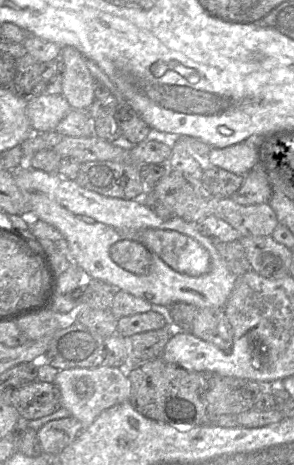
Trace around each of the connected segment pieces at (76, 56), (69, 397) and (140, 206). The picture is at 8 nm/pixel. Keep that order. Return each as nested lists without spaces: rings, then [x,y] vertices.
[[[74,47],[61,49],[63,63],[62,91],[72,110],[87,110],[94,101],[95,78],[92,76],[87,59]]]
[[[101,365],[96,368],[71,368],[58,372],[55,384],[61,392],[62,408],[76,418],[82,428],[89,427],[105,410],[130,400],[130,380],[126,369]]]
[[[30,167],[13,172],[16,184],[28,202],[29,216],[54,226],[62,233],[68,242],[70,257],[83,270],[85,279],[99,279],[155,305],[169,306],[176,302],[186,302],[198,310],[225,307],[236,275],[228,269],[216,243],[202,235],[195,223],[178,216],[163,219],[142,199],[104,196],[57,173]]]

